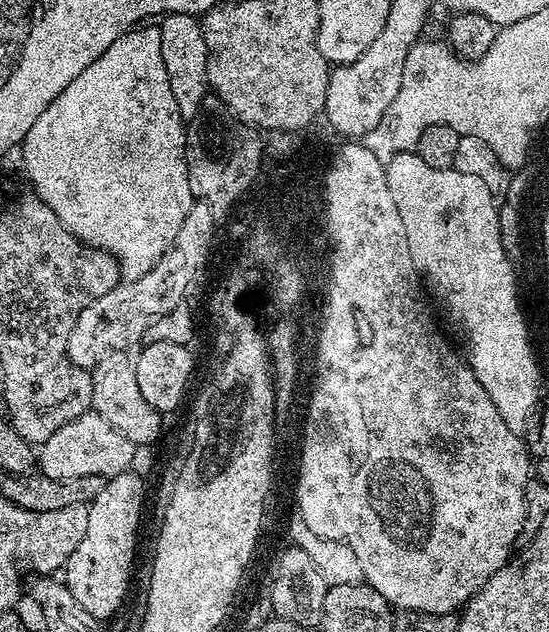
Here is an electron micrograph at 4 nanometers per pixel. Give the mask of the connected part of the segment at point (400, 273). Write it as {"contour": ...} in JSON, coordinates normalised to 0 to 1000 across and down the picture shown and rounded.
{"contour":[[[625,225],[608,236],[608,244],[616,253],[601,275],[601,356],[603,370],[614,383],[616,407],[608,419],[603,481],[596,484],[596,511],[590,513],[585,600],[572,608],[557,715],[541,737],[541,813],[556,832],[570,839],[570,845],[594,854],[612,854],[616,861],[632,861],[636,870],[650,877],[650,889],[658,889],[661,918],[687,934],[687,940],[699,943],[707,956],[738,968],[772,968],[783,975],[829,972],[931,884],[956,826],[956,769],[971,753],[971,728],[954,691],[920,674],[913,655],[905,655],[905,642],[898,642],[898,633],[883,623],[883,611],[869,604],[858,578],[838,559],[834,563],[814,546],[812,535],[792,521],[792,506],[770,476],[767,432],[756,426],[745,402],[745,383],[738,383],[738,356],[730,351],[730,339],[723,339],[723,320],[716,320],[716,310],[709,307],[699,255],[685,258],[689,245],[679,244],[679,237],[672,237],[661,225]]]}

